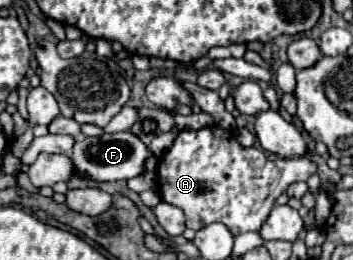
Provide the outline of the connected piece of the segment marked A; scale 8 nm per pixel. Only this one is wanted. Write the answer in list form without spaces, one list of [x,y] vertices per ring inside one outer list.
[[[218,125],[204,127],[200,131],[184,129],[178,133],[174,145],[166,151],[166,155],[158,161],[158,187],[162,201],[178,207],[186,215],[186,227],[188,229],[204,229],[212,223],[222,223],[230,229],[232,235],[240,235],[246,231],[260,231],[260,223],[266,217],[266,203],[274,203],[288,185],[296,181],[306,181],[316,171],[316,165],[304,155],[304,157],[292,157],[292,159],[268,159],[260,149],[256,147],[242,147],[234,135]]]

